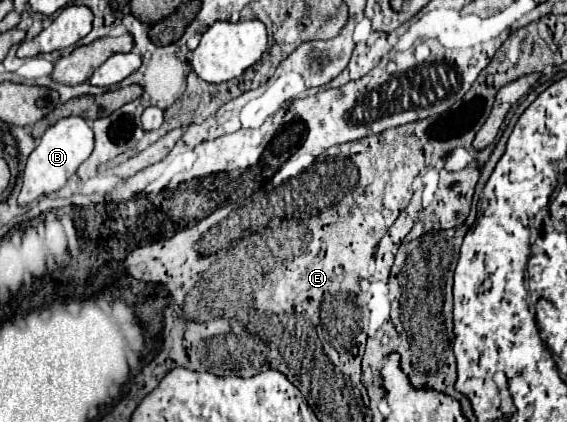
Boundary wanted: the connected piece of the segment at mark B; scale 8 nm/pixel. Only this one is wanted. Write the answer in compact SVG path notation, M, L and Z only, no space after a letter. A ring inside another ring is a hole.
M64 117L56 121L40 139L38 147L30 153L24 175L22 175L22 191L18 195L20 205L28 205L42 195L54 193L66 185L66 181L76 173L80 163L90 157L94 149L94 133L82 117Z

